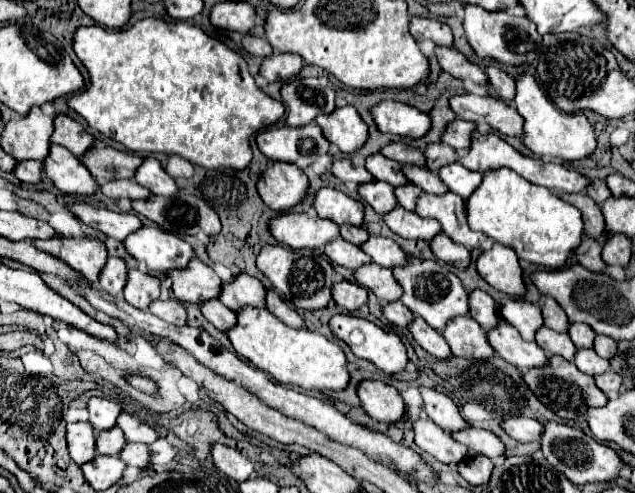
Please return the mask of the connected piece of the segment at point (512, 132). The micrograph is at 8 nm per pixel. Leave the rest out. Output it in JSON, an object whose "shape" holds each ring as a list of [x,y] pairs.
{"shape":[[[461,94],[451,96],[449,104],[457,118],[475,124],[487,124],[503,136],[523,136],[523,118],[519,116],[519,112],[515,112],[515,106],[499,98]]]}

